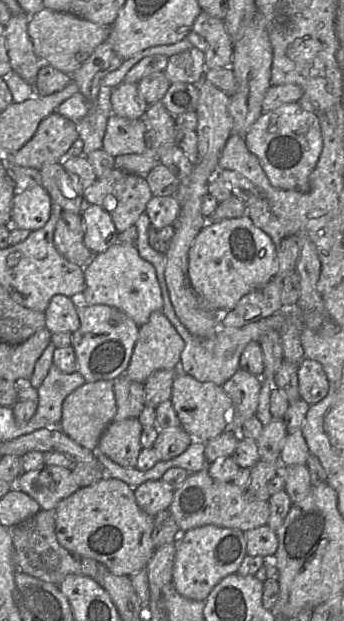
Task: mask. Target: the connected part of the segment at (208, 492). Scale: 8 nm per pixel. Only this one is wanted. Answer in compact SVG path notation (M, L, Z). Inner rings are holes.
M207 470L189 474L183 484L174 490L169 509L182 532L205 525L215 525L246 532L268 524L270 514L269 501L254 497L246 488L233 482L219 482L213 479Z

